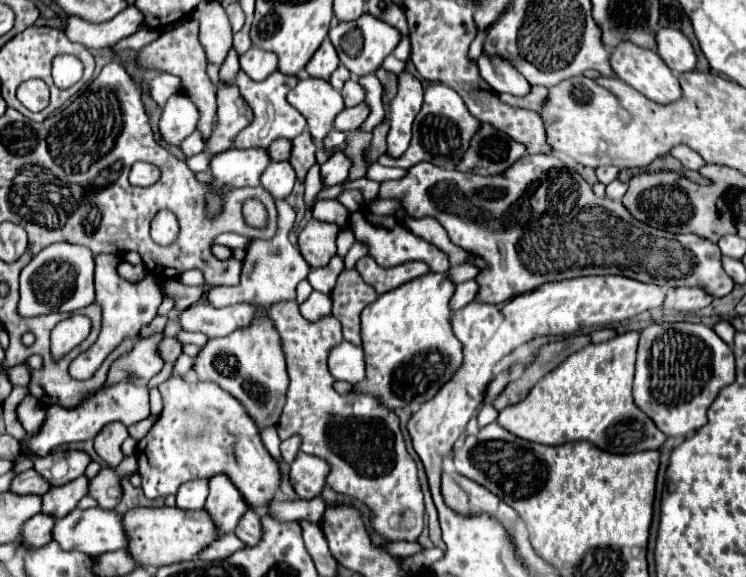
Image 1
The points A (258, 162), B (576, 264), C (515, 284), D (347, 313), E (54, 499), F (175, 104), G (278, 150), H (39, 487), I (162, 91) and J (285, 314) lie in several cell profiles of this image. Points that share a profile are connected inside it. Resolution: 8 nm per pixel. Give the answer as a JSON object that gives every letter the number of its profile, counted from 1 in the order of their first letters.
{"A":1,"B":2,"C":2,"D":3,"E":4,"F":5,"G":6,"H":7,"I":8,"J":9}

